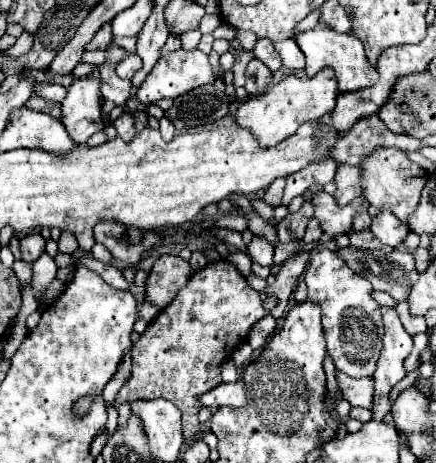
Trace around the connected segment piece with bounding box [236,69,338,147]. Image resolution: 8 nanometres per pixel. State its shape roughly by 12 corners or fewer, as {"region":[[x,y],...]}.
{"region":[[332,69],[286,77],[242,101],[236,123],[260,147],[336,105]]}

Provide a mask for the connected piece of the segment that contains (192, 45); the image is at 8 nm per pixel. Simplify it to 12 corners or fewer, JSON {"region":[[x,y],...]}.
{"region":[[198,29],[180,35],[182,49],[192,51],[202,37]]}

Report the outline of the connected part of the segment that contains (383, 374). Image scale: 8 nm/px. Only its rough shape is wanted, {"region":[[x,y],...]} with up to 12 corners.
{"region":[[382,307],[384,349],[374,373],[372,419],[382,421],[390,391],[406,377],[412,337],[396,309]]}

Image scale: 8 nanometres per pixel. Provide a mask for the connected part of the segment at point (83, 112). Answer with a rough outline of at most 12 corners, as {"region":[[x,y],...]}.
{"region":[[98,69],[74,81],[60,101],[60,121],[76,143],[96,131],[114,141],[100,117]]}

